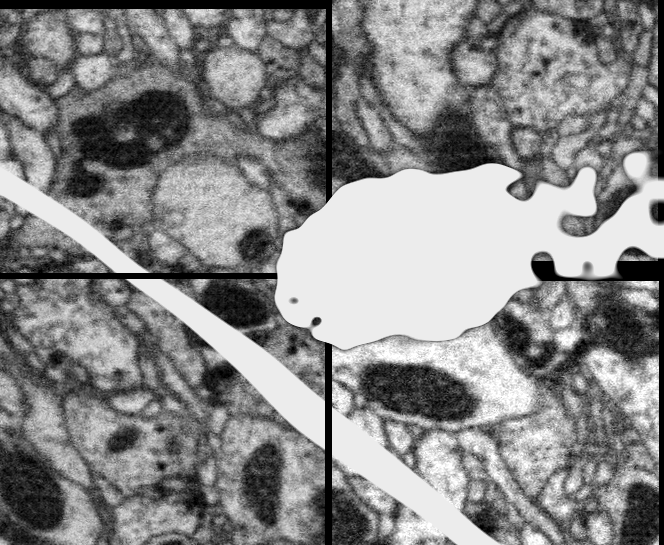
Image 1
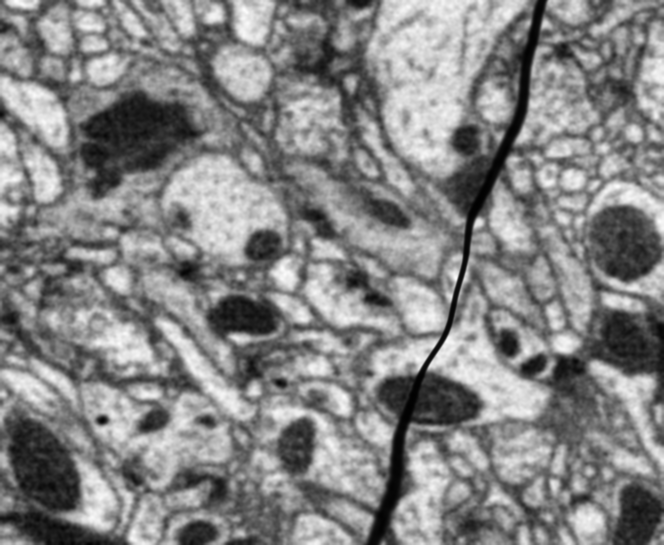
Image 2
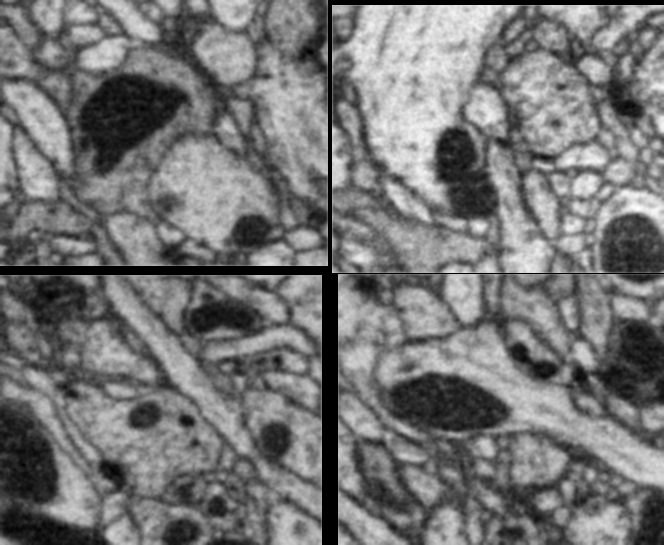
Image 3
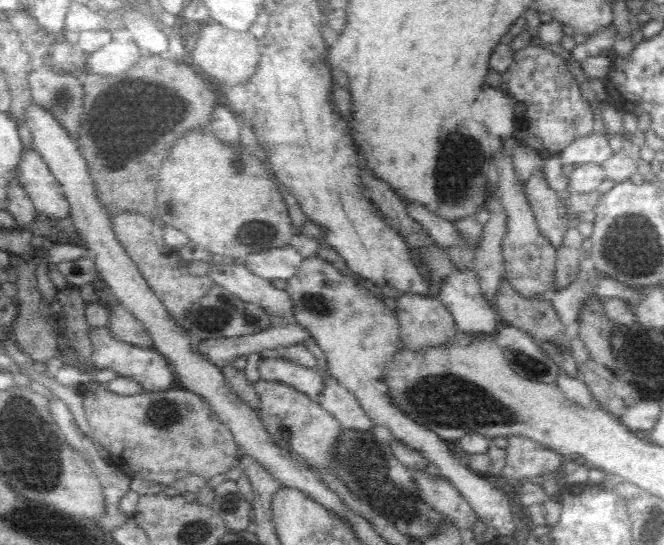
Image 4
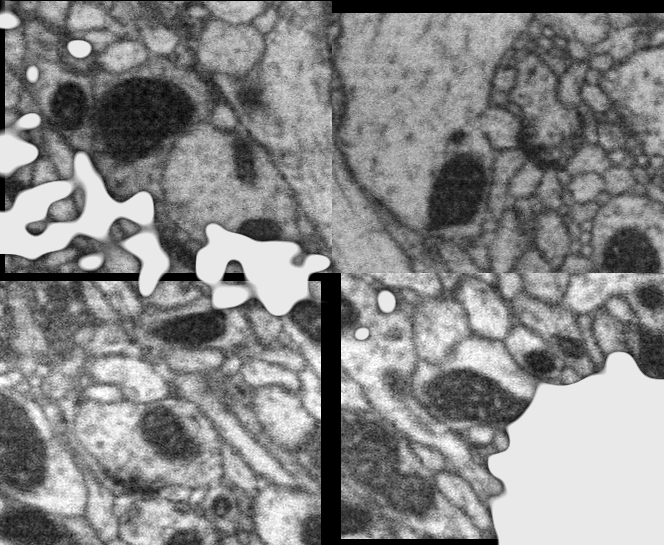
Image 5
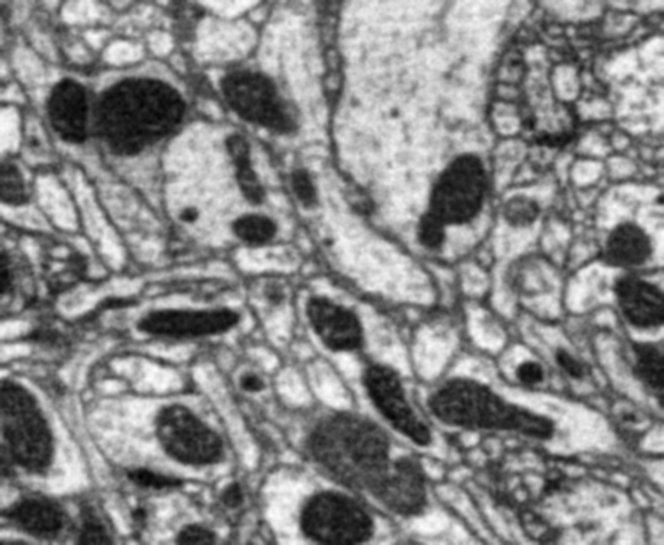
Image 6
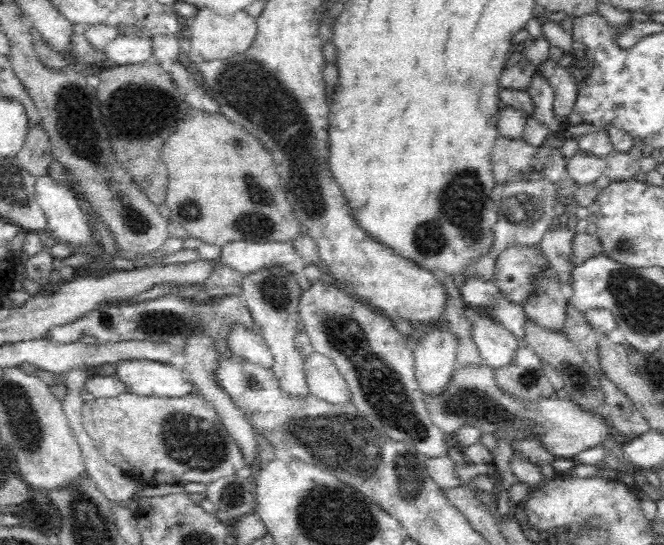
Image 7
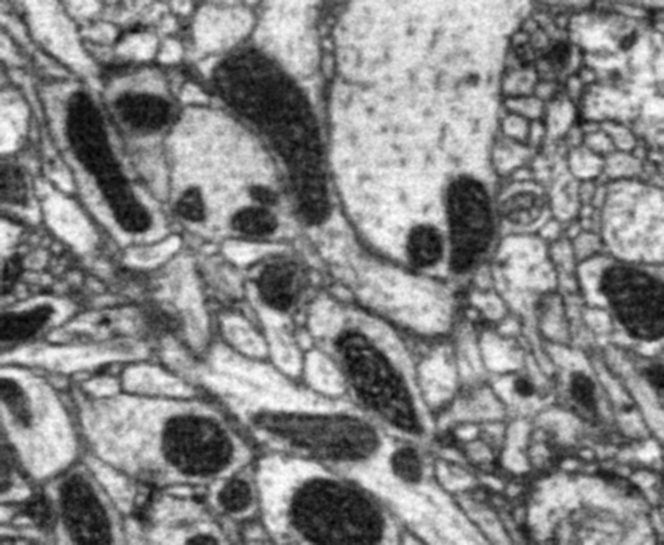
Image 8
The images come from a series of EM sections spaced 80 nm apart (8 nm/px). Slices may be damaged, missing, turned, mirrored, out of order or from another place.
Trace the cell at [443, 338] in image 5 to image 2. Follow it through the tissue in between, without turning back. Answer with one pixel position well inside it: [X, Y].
[418, 304]

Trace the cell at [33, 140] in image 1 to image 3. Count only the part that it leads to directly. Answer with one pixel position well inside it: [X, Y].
[38, 179]

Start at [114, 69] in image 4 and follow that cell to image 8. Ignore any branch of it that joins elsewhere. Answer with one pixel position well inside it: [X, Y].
[141, 48]

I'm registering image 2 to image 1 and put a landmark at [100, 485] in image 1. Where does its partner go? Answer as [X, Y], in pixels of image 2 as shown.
[122, 472]

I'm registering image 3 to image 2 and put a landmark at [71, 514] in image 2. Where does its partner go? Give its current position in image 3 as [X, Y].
[54, 514]

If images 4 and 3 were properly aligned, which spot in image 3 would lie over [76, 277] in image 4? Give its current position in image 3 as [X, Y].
[66, 279]

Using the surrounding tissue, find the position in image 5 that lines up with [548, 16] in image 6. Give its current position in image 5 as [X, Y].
[547, 28]

